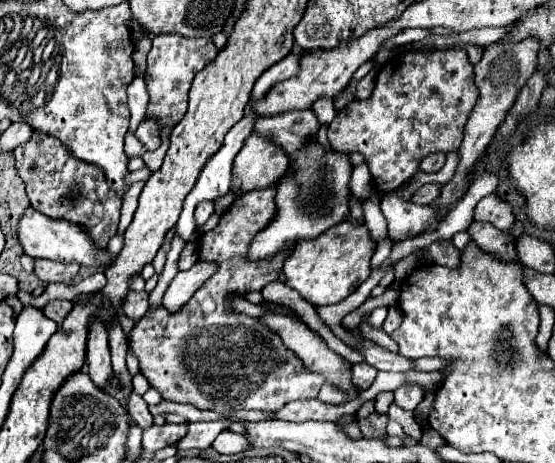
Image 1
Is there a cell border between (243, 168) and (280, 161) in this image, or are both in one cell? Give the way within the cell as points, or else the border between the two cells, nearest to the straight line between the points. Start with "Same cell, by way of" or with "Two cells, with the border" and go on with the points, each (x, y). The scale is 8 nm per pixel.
Same cell, by way of (261, 161)

